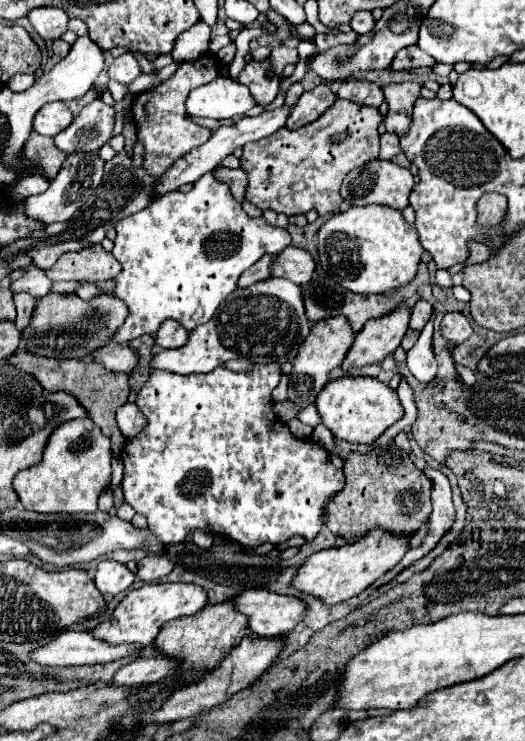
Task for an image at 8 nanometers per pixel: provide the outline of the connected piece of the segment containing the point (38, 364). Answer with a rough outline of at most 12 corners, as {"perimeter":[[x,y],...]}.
{"perimeter":[[34,360],[10,364],[34,372],[48,392],[74,394],[120,456],[126,438],[114,414],[128,402],[128,372],[98,360]]}

